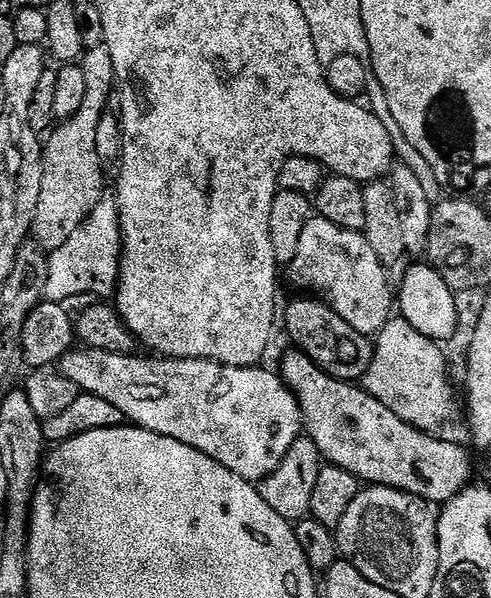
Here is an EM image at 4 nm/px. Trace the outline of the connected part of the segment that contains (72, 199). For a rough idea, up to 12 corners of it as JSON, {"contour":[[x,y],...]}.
{"contour":[[105,44],[84,102],[45,137],[32,236],[60,250],[107,191],[96,130],[116,86]]}

